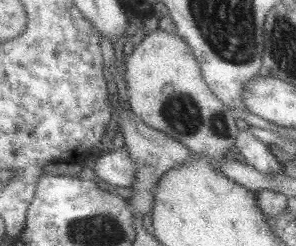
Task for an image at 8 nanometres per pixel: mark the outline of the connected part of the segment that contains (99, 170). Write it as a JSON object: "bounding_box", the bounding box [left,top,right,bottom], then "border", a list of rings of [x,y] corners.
{"bounding_box":[93,147,136,187],"border":[[[125,147],[100,154],[93,168],[97,179],[115,187],[129,187],[135,181],[136,167]]]}

